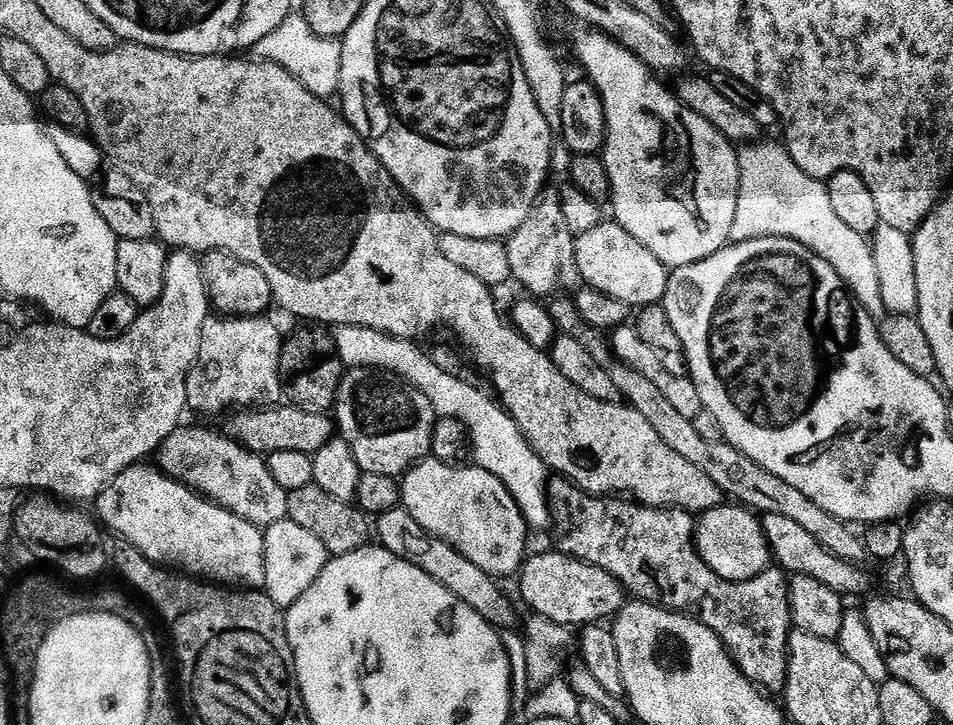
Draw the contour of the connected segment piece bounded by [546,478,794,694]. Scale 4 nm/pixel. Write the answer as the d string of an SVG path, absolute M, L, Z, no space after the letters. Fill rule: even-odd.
M563 478L549 479L546 493L549 517L558 514L558 520L564 524L562 528L570 532L564 540L564 551L570 550L570 556L599 568L618 560L618 570L626 570L620 574L620 585L631 595L633 592L637 601L701 620L707 628L714 630L714 634L718 634L724 649L732 655L745 678L769 693L776 692L772 694L783 693L788 687L788 640L794 625L788 589L790 576L783 568L771 566L750 581L726 581L714 573L700 556L696 548L696 524L691 512L683 512L680 508L645 508L643 504L624 498L597 498ZM606 514L614 514L614 524L622 526L606 526Z

